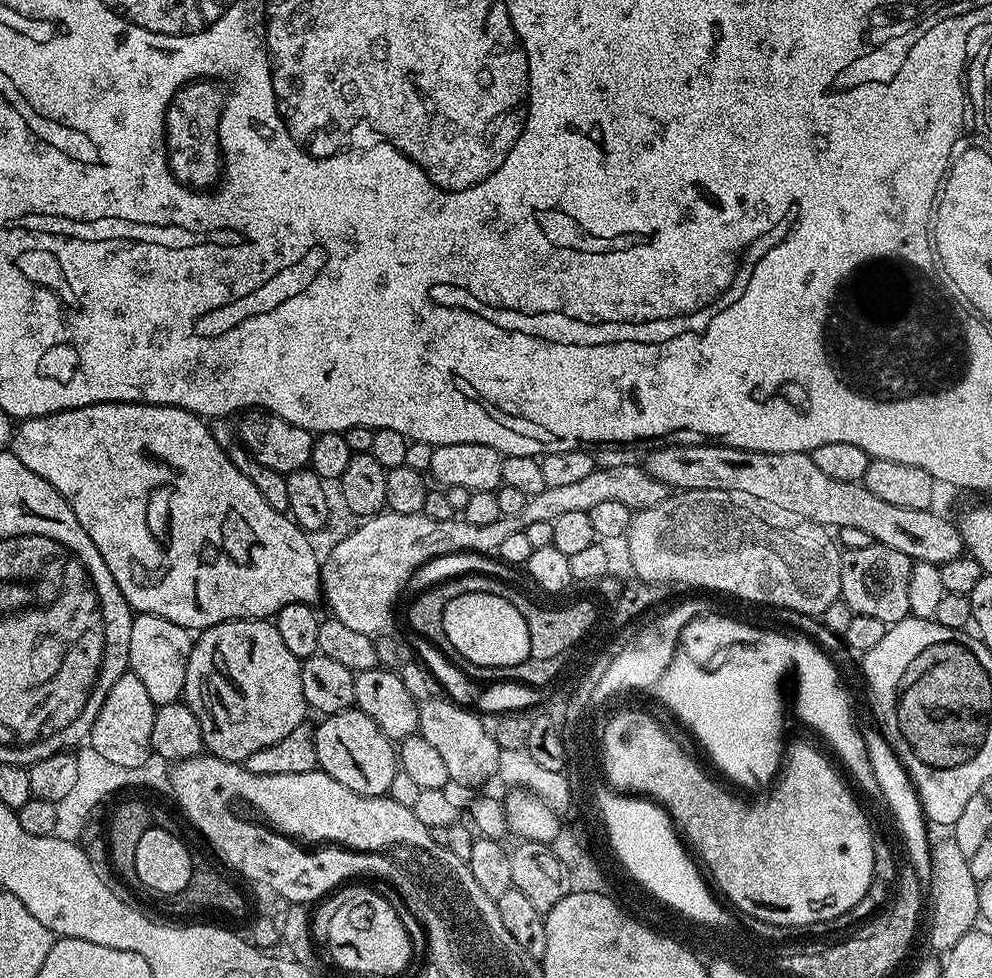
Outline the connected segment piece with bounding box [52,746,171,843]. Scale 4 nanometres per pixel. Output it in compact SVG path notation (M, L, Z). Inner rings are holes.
M90 746L79 749L75 757L78 762L77 779L66 797L55 803L57 821L54 824L52 835L62 838L63 841L81 843L82 838L90 830L89 817L92 812L105 800L108 794L114 793L119 786L139 785L142 788L165 792L165 794L171 791L169 761L156 753L151 753L137 768L115 765L114 762L107 761L102 754Z

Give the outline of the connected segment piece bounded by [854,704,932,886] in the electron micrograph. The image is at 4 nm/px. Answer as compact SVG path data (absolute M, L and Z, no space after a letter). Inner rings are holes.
M860 704L855 708L857 723L861 727L863 740L866 742L866 750L870 759L870 766L873 767L877 783L880 790L882 800L885 800L887 806L893 813L893 823L897 828L902 848L907 852L906 856L909 864L914 866L915 876L919 878L922 886L929 885L931 880L931 841L928 842L928 823L924 817L924 811L920 804L920 798L913 786L912 780L909 778L908 771L902 766L900 760L896 756L896 752L886 742L884 735L876 726L873 718L873 710L871 705ZM904 842L904 844L903 844Z

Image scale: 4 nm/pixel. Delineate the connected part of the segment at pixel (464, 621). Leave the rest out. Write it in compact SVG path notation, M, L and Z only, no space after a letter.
M467 592L451 597L444 604L442 626L446 637L465 662L484 667L508 667L519 669L520 663L532 655L530 630L526 630L526 618L510 606L506 598L489 592Z

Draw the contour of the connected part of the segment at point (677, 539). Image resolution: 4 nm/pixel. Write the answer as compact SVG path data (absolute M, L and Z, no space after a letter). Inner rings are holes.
M742 490L673 491L658 506L641 508L633 515L626 543L637 581L665 586L689 584L692 588L729 592L740 600L753 600L759 606L789 609L813 618L823 614L830 602L840 599L841 549L833 533L823 524L794 514L794 510L782 510L782 506L754 498L754 494L742 494Z

